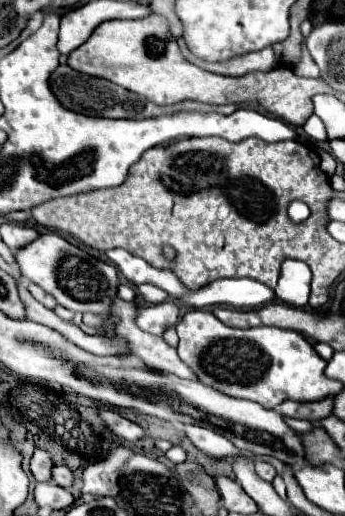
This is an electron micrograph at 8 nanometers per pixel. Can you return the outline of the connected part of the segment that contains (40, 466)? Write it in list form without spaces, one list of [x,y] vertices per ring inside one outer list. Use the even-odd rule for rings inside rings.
[[[35,450],[33,458],[31,458],[31,474],[35,476],[37,482],[51,482],[53,478],[53,462],[51,456],[45,450]]]

